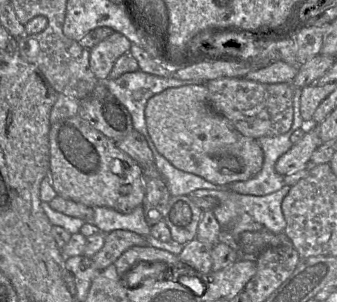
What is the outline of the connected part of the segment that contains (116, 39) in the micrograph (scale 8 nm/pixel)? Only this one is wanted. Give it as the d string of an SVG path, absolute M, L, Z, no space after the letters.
M114 31L105 40L89 49L90 68L99 81L107 81L115 61L131 47L131 41Z

